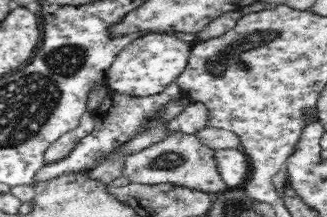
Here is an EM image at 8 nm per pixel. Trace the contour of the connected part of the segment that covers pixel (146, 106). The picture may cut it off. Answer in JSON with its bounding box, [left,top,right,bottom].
[35,82,183,183]

